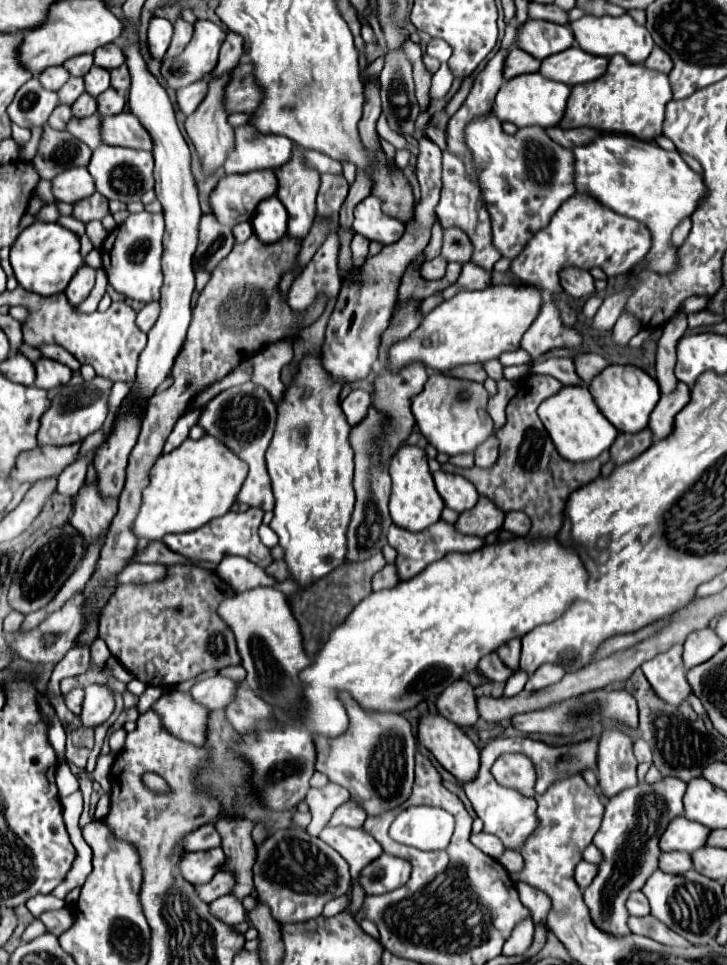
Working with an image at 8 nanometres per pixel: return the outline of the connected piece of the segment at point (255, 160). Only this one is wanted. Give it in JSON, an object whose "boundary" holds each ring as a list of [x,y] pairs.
{"boundary":[[[242,125],[242,127],[236,127],[234,151],[230,151],[230,155],[226,157],[224,171],[226,175],[232,175],[232,173],[250,173],[258,169],[278,169],[282,163],[290,159],[290,155],[292,155],[292,141],[288,137],[262,135],[260,131],[254,131],[254,127]]]}

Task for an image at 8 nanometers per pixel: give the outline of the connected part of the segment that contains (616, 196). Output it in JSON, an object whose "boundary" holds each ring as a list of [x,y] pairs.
{"boundary":[[[602,135],[590,145],[574,147],[576,191],[592,195],[612,211],[642,221],[652,233],[652,249],[642,263],[650,271],[670,273],[678,259],[676,249],[668,245],[674,227],[690,217],[708,189],[702,175],[694,173],[678,151],[664,151],[658,143],[634,139],[632,135]]]}

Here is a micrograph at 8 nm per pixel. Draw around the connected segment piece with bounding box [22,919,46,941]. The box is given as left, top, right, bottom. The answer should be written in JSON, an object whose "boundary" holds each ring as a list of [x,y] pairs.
{"boundary":[[[34,919],[28,927],[26,927],[26,931],[24,931],[24,935],[22,935],[22,941],[32,941],[34,937],[38,937],[38,935],[42,935],[46,929],[42,927],[42,921],[40,919]]]}

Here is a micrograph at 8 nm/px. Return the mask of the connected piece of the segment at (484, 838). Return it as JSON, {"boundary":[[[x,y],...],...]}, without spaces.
{"boundary":[[[488,833],[472,835],[470,841],[472,841],[480,851],[484,851],[486,855],[490,855],[490,857],[494,857],[494,859],[498,859],[498,857],[506,851],[506,849],[502,847],[502,841],[500,841],[498,837],[494,837],[494,835],[488,835]]]}

